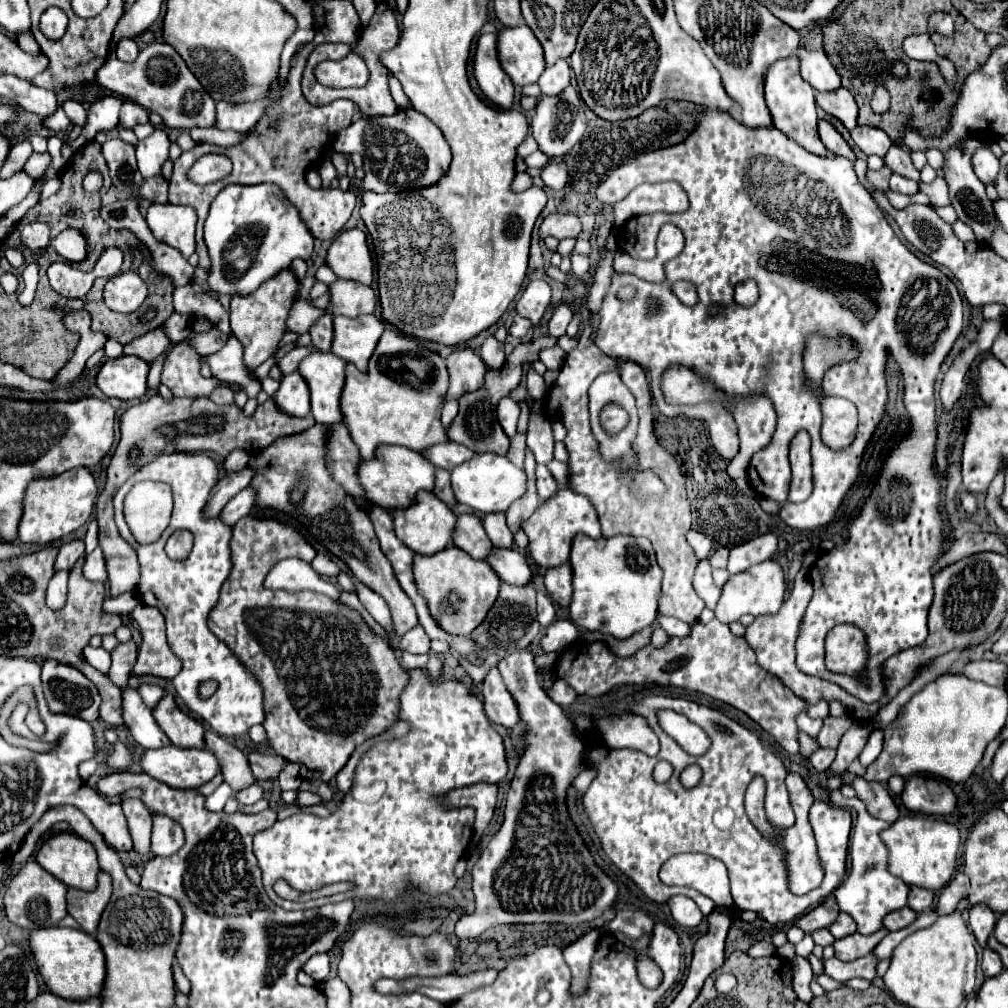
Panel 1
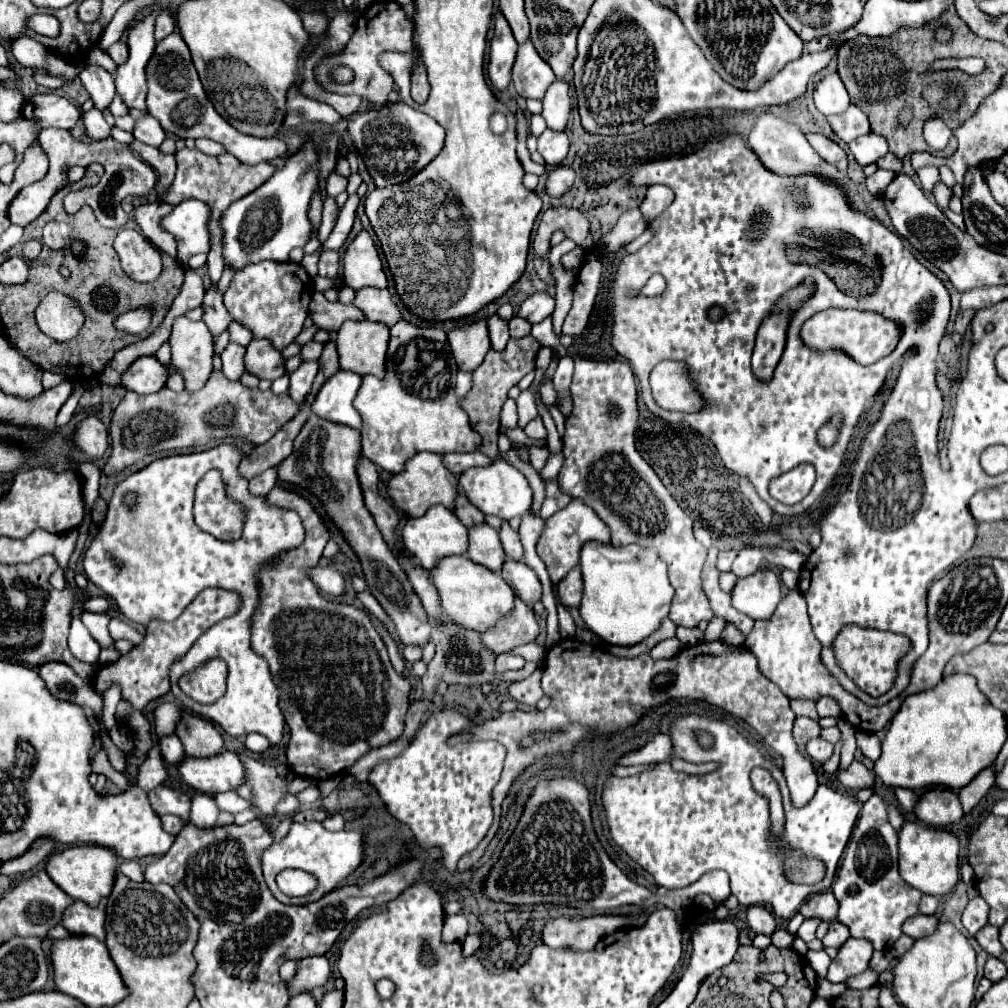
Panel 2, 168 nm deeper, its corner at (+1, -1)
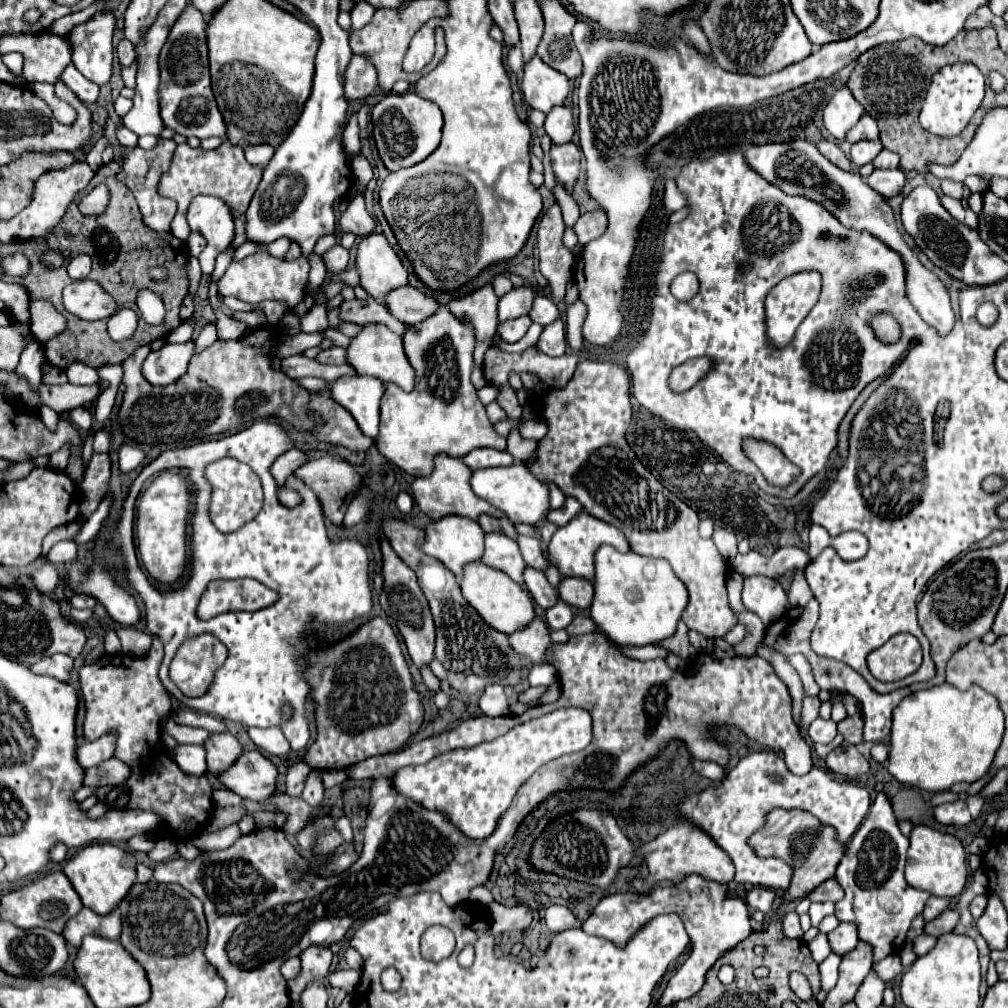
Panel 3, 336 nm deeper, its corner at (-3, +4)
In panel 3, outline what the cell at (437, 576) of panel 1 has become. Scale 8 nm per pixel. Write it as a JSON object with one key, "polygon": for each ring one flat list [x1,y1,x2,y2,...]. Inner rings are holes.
{"polygon":[[484,563,466,565,466,571,460,581,460,589,462,589,462,595,466,597,466,601,470,601,470,605,482,615,482,619,490,627,498,629,500,633,510,635,510,633,522,631,536,617,534,603,532,603,528,591,524,587,520,587,518,583,514,583,506,573,486,567]]}

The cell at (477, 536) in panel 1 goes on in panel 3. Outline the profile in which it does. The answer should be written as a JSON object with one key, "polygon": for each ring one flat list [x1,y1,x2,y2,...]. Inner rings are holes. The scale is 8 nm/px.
{"polygon":[[498,533,486,535,486,551,484,551,482,563,488,565,488,567,494,567,498,571,504,571,518,585,524,583,522,573,528,565,522,559,518,543,514,539,508,539,506,535,498,535]]}

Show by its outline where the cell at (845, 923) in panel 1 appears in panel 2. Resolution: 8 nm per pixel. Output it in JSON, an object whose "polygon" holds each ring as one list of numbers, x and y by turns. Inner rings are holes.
{"polygon":[[834,920,834,922,830,924,830,930,828,930,828,934,824,936,822,944,824,944,824,946,832,946,832,948,840,948,848,938,850,938,848,928,846,928,844,924,840,924,838,920]]}

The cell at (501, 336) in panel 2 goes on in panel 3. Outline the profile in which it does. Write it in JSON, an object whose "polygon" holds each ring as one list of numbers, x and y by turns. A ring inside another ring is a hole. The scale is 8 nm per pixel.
{"polygon":[[522,285,522,287,514,287,510,293,500,297,500,303,498,303,498,317,500,317,500,321,528,315,536,295,538,293,534,289]]}

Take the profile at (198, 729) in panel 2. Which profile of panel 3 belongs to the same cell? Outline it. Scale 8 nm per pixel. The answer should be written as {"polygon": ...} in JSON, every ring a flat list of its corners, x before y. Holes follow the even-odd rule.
{"polygon":[[214,733,204,747,208,753,208,773,214,777,222,775,242,755,242,745,232,733]]}

